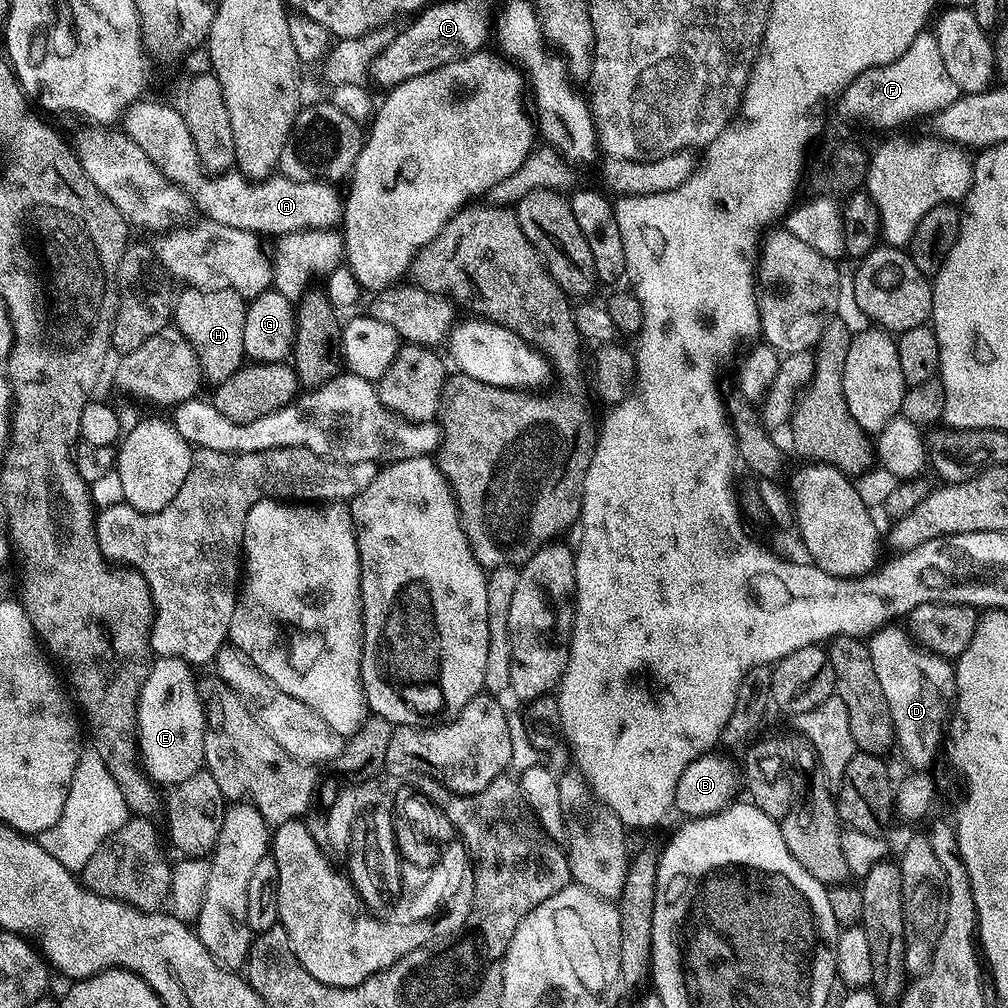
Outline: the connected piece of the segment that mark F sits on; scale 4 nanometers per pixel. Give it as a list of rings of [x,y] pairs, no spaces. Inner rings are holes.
[[[925,30],[918,38],[914,38],[910,50],[906,50],[902,58],[858,74],[858,78],[854,78],[854,82],[850,82],[850,86],[840,93],[838,108],[840,104],[840,116],[844,120],[869,124],[872,128],[896,128],[914,116],[940,113],[943,108],[960,99],[961,95],[954,78],[946,74],[942,50],[938,50],[935,35]]]

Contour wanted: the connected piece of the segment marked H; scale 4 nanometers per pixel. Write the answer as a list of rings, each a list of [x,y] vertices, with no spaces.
[[[227,286],[209,292],[190,287],[185,287],[183,291],[174,300],[174,326],[190,342],[200,364],[201,377],[205,381],[222,381],[237,372],[246,360],[242,346],[245,297]]]

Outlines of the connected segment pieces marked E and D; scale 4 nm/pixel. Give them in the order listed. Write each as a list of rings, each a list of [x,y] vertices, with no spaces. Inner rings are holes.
[[[161,656],[151,661],[148,677],[140,691],[140,702],[138,704],[138,714],[136,715],[136,722],[138,727],[138,747],[140,749],[140,756],[143,767],[146,769],[148,776],[160,786],[168,784],[167,786],[175,786],[186,782],[186,778],[190,778],[190,774],[201,771],[204,768],[204,709],[206,707],[205,701],[200,698],[200,690],[198,687],[198,676],[195,676],[193,665],[187,664],[185,660],[179,660],[173,656]]]
[[[900,626],[880,628],[867,637],[866,643],[874,662],[874,674],[890,705],[890,718],[894,718],[898,752],[900,748],[908,759],[909,769],[928,770],[936,755],[939,752],[941,755],[946,740],[946,725],[956,699],[956,670],[945,657],[920,648],[903,627],[896,627]]]

